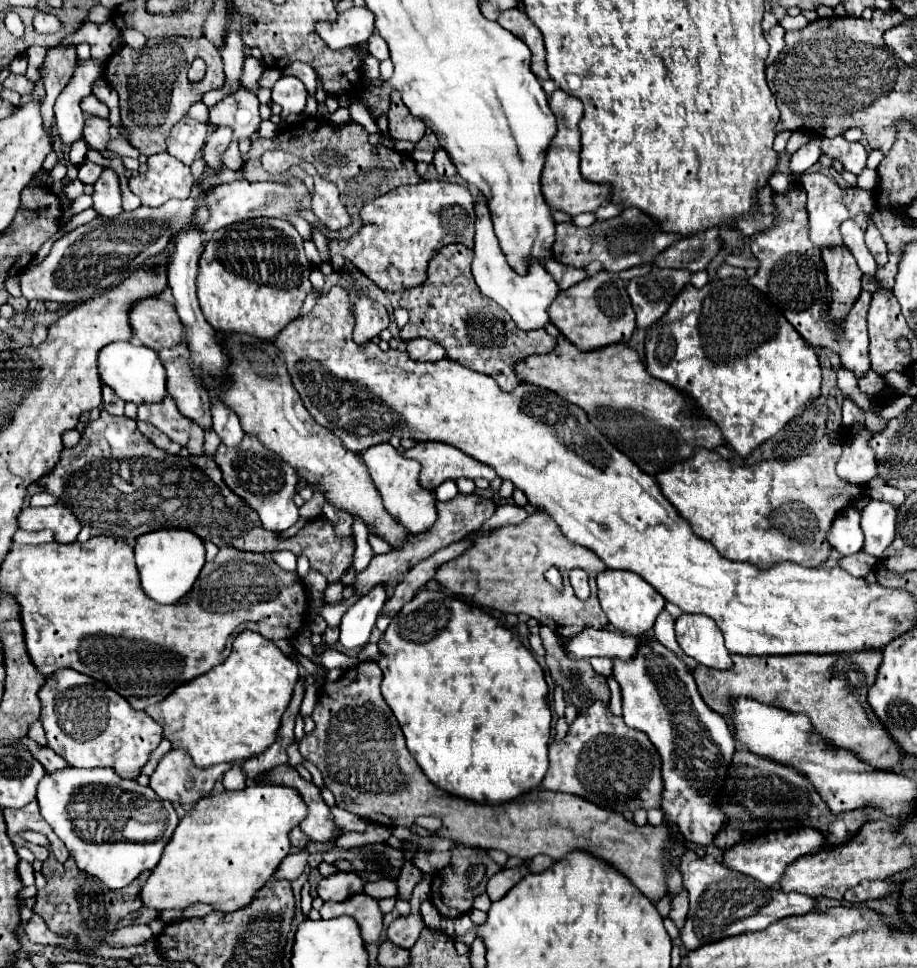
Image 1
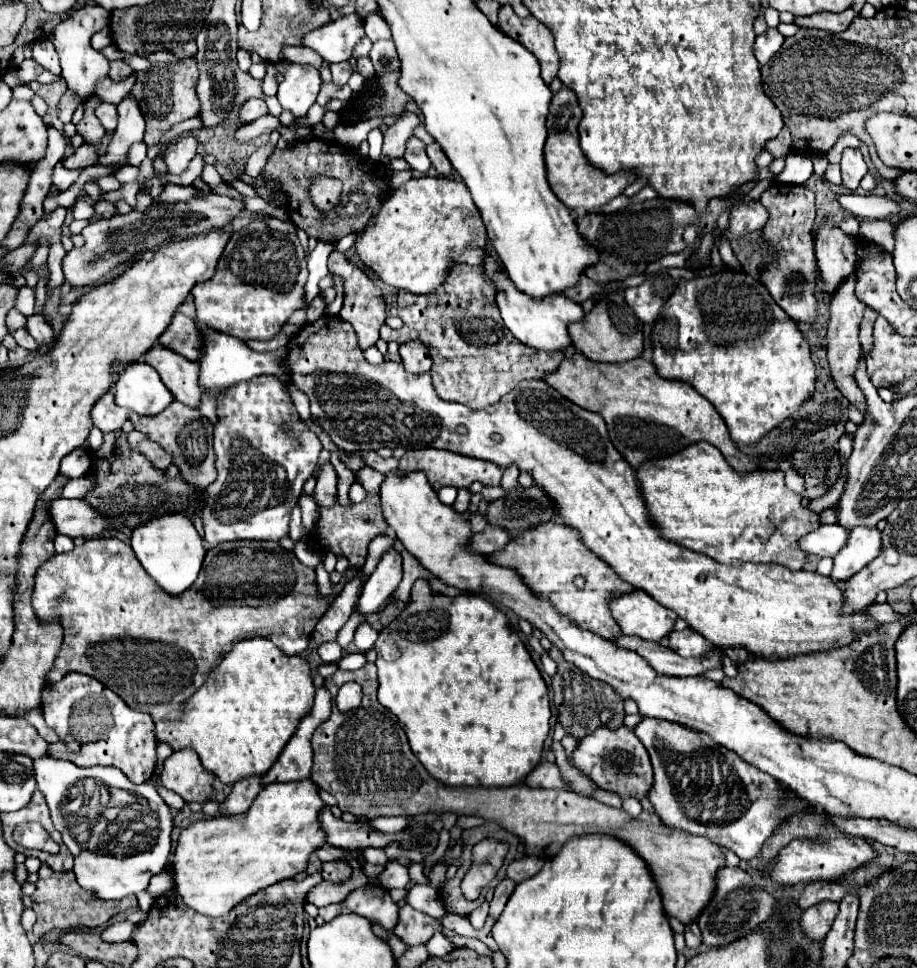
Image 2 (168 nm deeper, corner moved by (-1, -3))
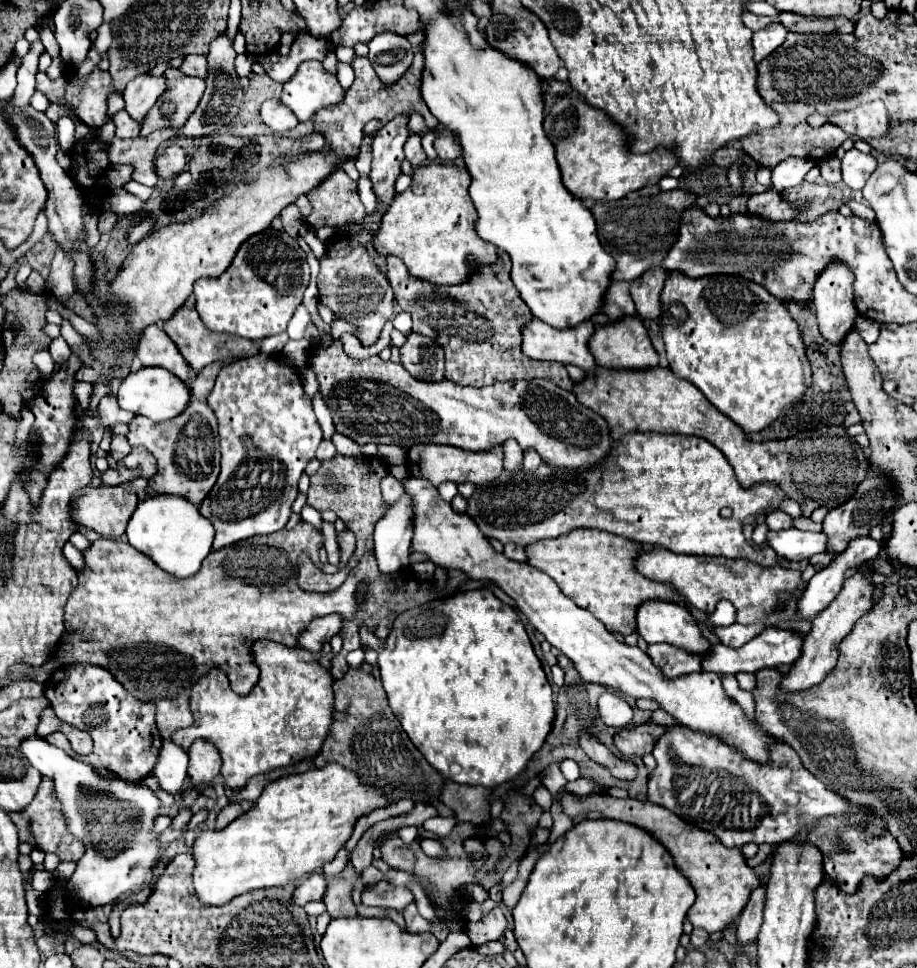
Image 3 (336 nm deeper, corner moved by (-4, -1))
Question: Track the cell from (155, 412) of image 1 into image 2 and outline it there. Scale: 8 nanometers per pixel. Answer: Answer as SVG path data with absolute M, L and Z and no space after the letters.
M173 400L163 412L155 416L139 416L139 414L129 414L129 420L133 422L135 430L147 434L151 440L159 442L171 456L173 462L181 470L181 478L195 484L197 488L207 488L215 480L215 456L211 448L213 440L213 426L207 422L205 416L201 416L199 410L187 408L185 404Z

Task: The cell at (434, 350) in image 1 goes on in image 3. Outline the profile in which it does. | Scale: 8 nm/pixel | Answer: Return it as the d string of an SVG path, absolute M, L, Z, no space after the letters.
M408 334L406 344L400 348L402 366L422 382L444 380L444 350L428 336Z

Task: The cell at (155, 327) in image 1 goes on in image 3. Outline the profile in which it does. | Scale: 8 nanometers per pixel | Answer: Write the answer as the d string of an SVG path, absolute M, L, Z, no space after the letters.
M178 308L174 312L174 316L170 320L164 322L164 332L170 336L170 340L176 344L176 348L182 352L182 356L186 358L188 366L198 374L204 366L212 364L212 362L236 362L242 360L246 356L254 356L260 354L260 344L246 340L246 338L238 338L238 336L230 336L230 334L212 334L200 320L198 312L194 308Z

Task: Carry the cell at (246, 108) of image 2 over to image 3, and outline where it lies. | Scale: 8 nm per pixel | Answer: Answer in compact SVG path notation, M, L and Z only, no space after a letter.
M274 98L266 100L262 104L260 114L262 114L264 124L270 126L274 134L286 134L298 124L298 118L294 116L294 112L290 112L288 106L284 106L282 102L278 102Z

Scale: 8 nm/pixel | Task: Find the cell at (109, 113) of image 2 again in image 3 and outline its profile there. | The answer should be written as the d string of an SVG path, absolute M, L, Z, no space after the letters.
M120 110L116 116L112 116L112 120L116 124L116 136L118 138L136 138L136 136L140 136L142 124L134 122L130 118L130 114L126 114L126 110Z

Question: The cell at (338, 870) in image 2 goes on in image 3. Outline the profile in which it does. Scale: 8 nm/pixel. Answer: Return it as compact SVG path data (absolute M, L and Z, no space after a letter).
M328 878L328 892L324 896L324 904L332 918L356 916L356 906L350 898L350 892L352 888L344 878Z

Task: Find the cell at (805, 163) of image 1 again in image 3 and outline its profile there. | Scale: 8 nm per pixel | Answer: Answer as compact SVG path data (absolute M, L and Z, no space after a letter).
M786 158L778 166L772 168L772 188L776 192L784 192L790 188L796 188L806 172L814 166L814 160L810 158Z

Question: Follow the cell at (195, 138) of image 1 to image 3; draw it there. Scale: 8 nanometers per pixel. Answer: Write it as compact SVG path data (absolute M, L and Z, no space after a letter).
M174 142L164 144L164 146L160 146L158 152L156 152L154 172L156 172L156 176L162 178L162 180L166 180L166 178L176 178L176 176L184 170L186 160L188 160L188 158L186 158L184 150L182 150L178 144L174 144Z

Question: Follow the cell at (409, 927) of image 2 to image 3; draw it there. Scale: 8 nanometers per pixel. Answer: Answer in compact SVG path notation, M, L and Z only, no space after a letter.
M412 902L410 906L406 906L406 910L404 910L404 918L406 918L406 928L410 930L410 932L432 932L432 934L436 934L438 938L440 938L440 942L446 938L446 934L448 934L448 928L442 924L434 924L434 922L428 922L428 920L424 920L420 914L418 914L418 910L416 910L416 904Z

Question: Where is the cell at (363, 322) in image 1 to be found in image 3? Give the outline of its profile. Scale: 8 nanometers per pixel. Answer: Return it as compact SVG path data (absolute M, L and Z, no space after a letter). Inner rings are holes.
M334 236L334 238L326 240L326 252L320 258L318 298L320 298L320 304L328 306L334 312L336 318L344 318L348 324L358 326L358 334L356 336L362 342L362 346L376 344L376 340L380 338L380 332L382 332L384 324L388 320L392 320L392 316L394 316L394 292L392 292L392 286L388 284L386 276L378 270L378 266L374 264L374 260L366 252L366 248L358 240L354 240L352 236ZM340 270L346 270L344 278L338 276Z

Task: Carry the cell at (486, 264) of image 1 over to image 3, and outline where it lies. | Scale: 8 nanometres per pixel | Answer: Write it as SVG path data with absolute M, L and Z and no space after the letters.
M534 318L524 330L522 330L522 352L528 356L528 358L534 358L534 360L546 360L546 362L560 362L560 364L572 364L572 366L578 366L586 372L594 372L596 370L596 360L594 356L590 354L588 350L588 340L590 336L594 334L594 324L590 320L578 324L576 328L572 330L556 330L548 324L544 324L542 320Z

